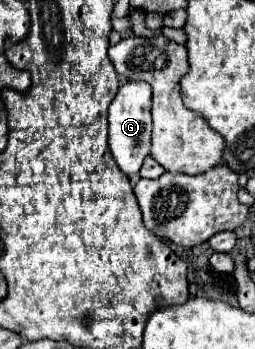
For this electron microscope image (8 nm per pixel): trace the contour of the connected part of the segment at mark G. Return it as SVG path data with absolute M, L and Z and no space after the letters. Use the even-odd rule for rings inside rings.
M125 80L119 88L119 94L109 106L109 136L107 146L111 156L123 174L137 174L143 160L149 156L151 146L151 86L147 82L129 82Z

